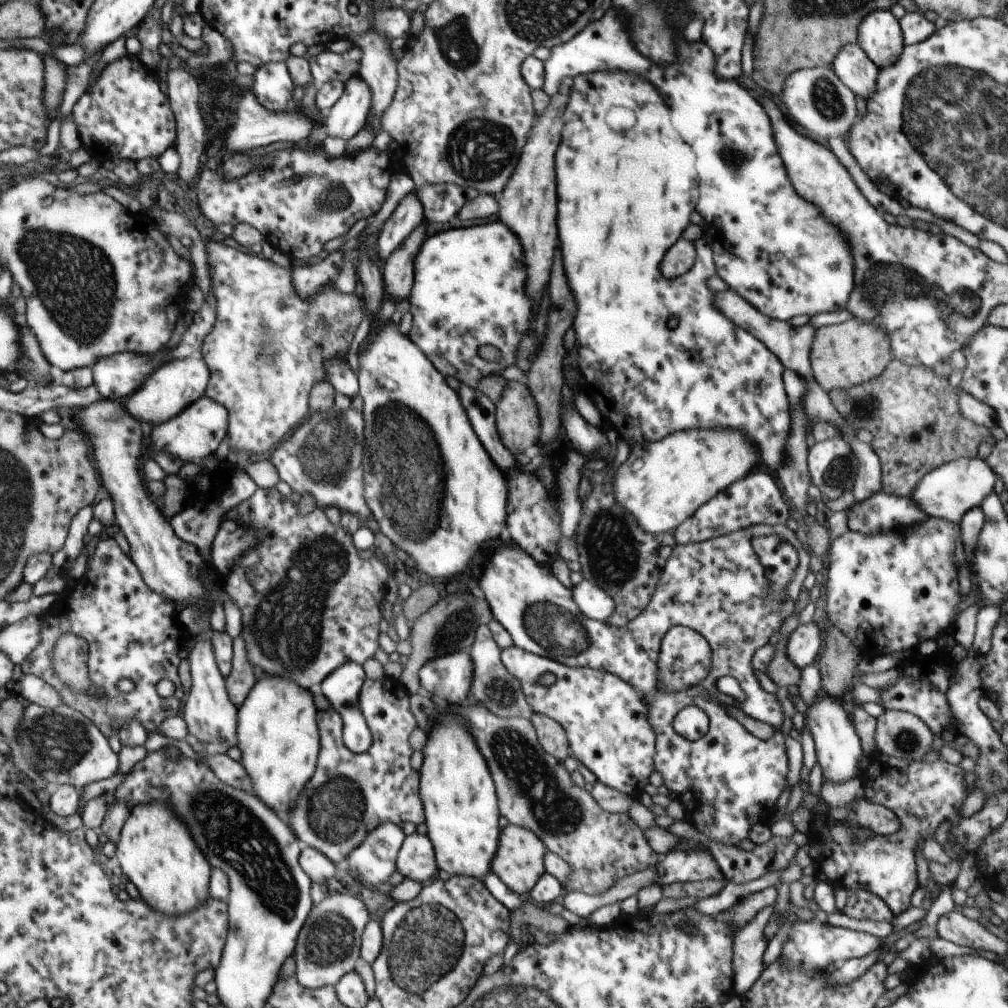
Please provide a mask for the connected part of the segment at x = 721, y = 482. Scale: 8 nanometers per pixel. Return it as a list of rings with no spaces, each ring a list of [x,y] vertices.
[[[692,428],[684,432],[674,432],[662,440],[634,443],[627,460],[614,474],[613,491],[616,500],[633,515],[638,524],[650,534],[675,530],[690,518],[703,504],[711,501],[730,484],[748,476],[748,472],[760,462],[758,446],[738,430],[718,430],[718,428]]]

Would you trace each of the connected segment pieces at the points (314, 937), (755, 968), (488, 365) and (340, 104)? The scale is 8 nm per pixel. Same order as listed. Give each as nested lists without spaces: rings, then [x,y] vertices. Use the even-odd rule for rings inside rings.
[[[328,889],[327,896],[318,906],[313,906],[306,922],[300,930],[293,959],[296,962],[296,980],[310,990],[335,984],[350,971],[354,971],[354,963],[361,957],[360,941],[365,924],[370,921],[368,910],[358,897],[347,895],[345,890]]]
[[[775,906],[762,908],[760,912],[744,928],[738,929],[733,942],[733,984],[736,996],[742,997],[750,990],[750,987],[758,980],[760,973],[766,965],[765,958],[768,939],[765,935],[765,926],[774,913]]]
[[[500,219],[495,222],[488,222],[487,224],[449,229],[434,236],[427,237],[415,258],[413,287],[411,288],[411,294],[408,296],[410,301],[409,310],[413,316],[412,328],[408,334],[410,340],[413,340],[414,344],[417,344],[422,349],[422,352],[426,354],[432,361],[432,364],[438,369],[438,372],[441,372],[445,377],[452,376],[452,378],[457,378],[464,385],[478,390],[477,386],[484,377],[493,375],[494,373],[499,374],[500,370],[504,370],[504,368],[508,368],[508,366],[512,366],[517,362],[517,350],[521,346],[521,340],[533,326],[532,318],[535,314],[532,314],[532,304],[534,302],[528,298],[525,290],[525,285],[527,284],[526,278],[525,252],[521,245],[521,240]],[[482,344],[496,346],[501,352],[501,360],[498,360],[498,362],[488,362],[482,359],[478,355],[478,348]]]
[[[357,73],[345,82],[345,89],[338,102],[325,111],[322,128],[332,137],[352,138],[367,124],[373,106],[373,92]]]

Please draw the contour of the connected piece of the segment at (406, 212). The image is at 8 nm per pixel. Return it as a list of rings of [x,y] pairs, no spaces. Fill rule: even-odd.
[[[408,193],[384,224],[378,235],[378,252],[380,263],[401,246],[407,236],[420,224],[426,222],[424,207],[419,196]]]

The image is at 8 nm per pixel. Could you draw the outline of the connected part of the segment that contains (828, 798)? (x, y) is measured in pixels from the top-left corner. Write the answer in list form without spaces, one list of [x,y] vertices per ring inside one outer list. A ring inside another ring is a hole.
[[[856,776],[850,780],[831,783],[823,781],[821,786],[821,798],[829,804],[829,808],[843,807],[858,799],[866,799],[863,789],[863,777]]]

